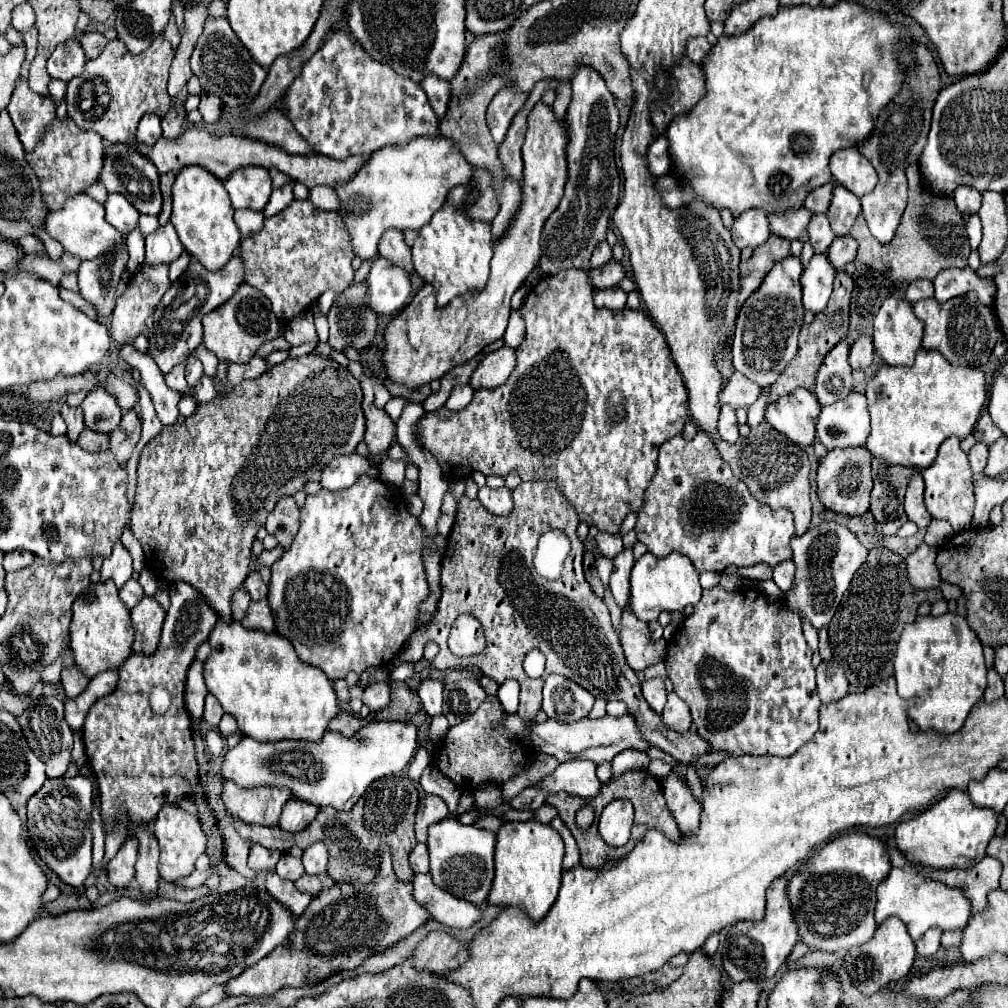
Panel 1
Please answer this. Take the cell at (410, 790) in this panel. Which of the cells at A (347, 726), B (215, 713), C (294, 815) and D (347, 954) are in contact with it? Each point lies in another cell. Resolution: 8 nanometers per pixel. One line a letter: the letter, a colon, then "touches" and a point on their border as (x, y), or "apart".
A: apart
B: apart
C: touches (303, 828)
D: touches (378, 869)

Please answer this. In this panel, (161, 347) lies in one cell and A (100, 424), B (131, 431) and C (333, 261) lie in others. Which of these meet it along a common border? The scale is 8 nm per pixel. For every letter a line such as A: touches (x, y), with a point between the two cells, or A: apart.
A: apart
B: apart
C: touches (244, 264)

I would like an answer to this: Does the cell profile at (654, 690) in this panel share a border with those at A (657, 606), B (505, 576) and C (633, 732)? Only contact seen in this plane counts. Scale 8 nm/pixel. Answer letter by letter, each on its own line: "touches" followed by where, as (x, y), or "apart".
A: apart
B: touches (646, 701)
C: apart

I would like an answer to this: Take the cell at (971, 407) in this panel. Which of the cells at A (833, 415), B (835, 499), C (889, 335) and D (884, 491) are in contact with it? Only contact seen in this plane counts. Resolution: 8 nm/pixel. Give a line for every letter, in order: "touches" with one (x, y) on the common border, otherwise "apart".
A: touches (869, 417)
B: touches (869, 452)
C: touches (904, 365)
D: touches (891, 464)

